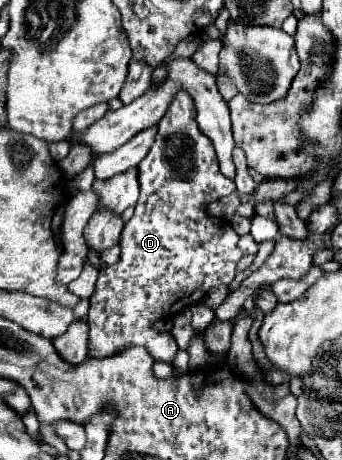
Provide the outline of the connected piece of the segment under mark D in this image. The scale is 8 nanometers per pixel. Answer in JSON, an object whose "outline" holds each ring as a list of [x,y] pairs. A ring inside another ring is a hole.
{"outline":[[[180,91],[180,93],[174,97],[174,101],[170,103],[168,113],[166,113],[166,115],[160,119],[160,123],[158,123],[158,133],[156,133],[156,139],[154,139],[154,143],[152,143],[152,149],[148,151],[148,155],[146,155],[146,157],[140,161],[140,165],[138,165],[140,199],[138,199],[138,203],[136,203],[136,209],[134,209],[132,219],[126,223],[126,227],[124,227],[124,231],[122,231],[122,239],[120,239],[122,257],[120,257],[118,263],[100,269],[100,277],[98,277],[98,281],[96,281],[96,291],[94,291],[94,295],[90,297],[90,311],[88,311],[88,327],[90,327],[88,353],[90,353],[90,357],[100,357],[100,359],[102,359],[102,357],[114,355],[116,349],[120,349],[120,347],[126,347],[126,345],[140,345],[140,347],[148,349],[148,353],[150,353],[156,361],[166,361],[166,363],[172,361],[174,355],[176,355],[176,351],[178,351],[178,345],[176,345],[175,339],[171,334],[161,334],[160,331],[156,331],[156,329],[150,329],[152,323],[154,323],[154,321],[160,321],[160,319],[164,319],[164,317],[174,317],[174,315],[178,315],[184,307],[190,307],[190,305],[200,303],[202,297],[204,297],[212,287],[222,285],[222,283],[224,283],[224,285],[230,285],[230,283],[234,281],[236,263],[242,259],[242,251],[240,251],[238,245],[236,245],[236,243],[238,243],[238,235],[232,231],[232,227],[230,227],[228,221],[221,220],[221,223],[214,223],[214,217],[208,215],[206,205],[212,203],[212,201],[216,201],[216,199],[220,199],[220,197],[224,197],[224,195],[234,193],[234,191],[236,191],[236,185],[234,185],[232,179],[228,179],[228,177],[224,177],[224,175],[220,173],[218,161],[216,161],[216,155],[214,155],[214,147],[212,147],[212,141],[198,129],[194,117],[196,117],[196,109],[194,109],[192,97],[190,97],[186,91]],[[200,227],[204,227],[204,243],[202,243],[202,237],[200,237],[200,231],[198,231]]]}

